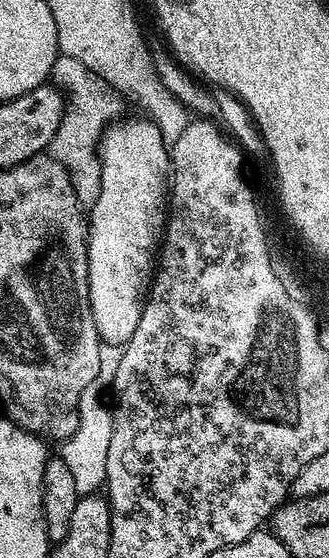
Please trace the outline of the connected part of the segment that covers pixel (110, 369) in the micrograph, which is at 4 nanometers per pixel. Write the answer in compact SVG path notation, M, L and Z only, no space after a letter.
M116 344L101 345L98 356L98 376L82 392L80 397L80 419L74 436L70 436L59 447L58 457L70 468L74 479L74 488L78 488L81 496L103 491L106 486L106 452L110 448L110 432L112 431L112 412L109 403L104 403L104 394L111 391L114 376L118 376L118 364L122 364L122 349Z

